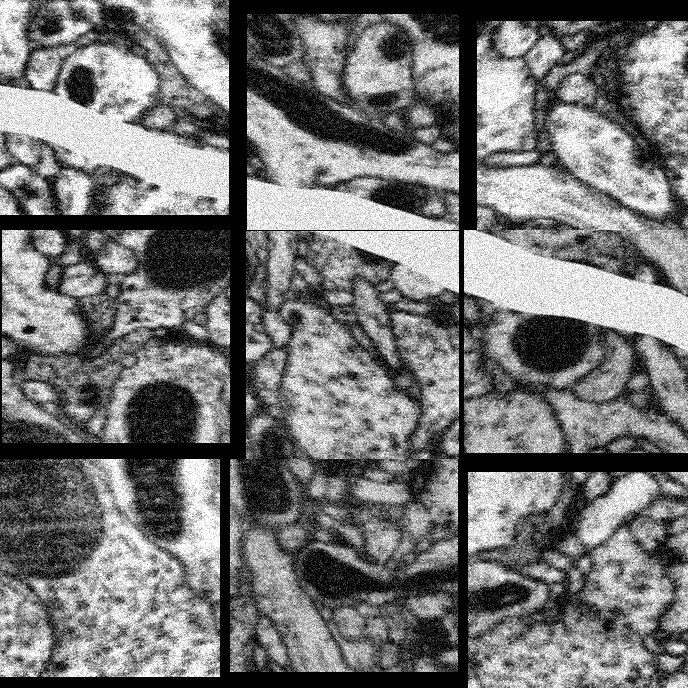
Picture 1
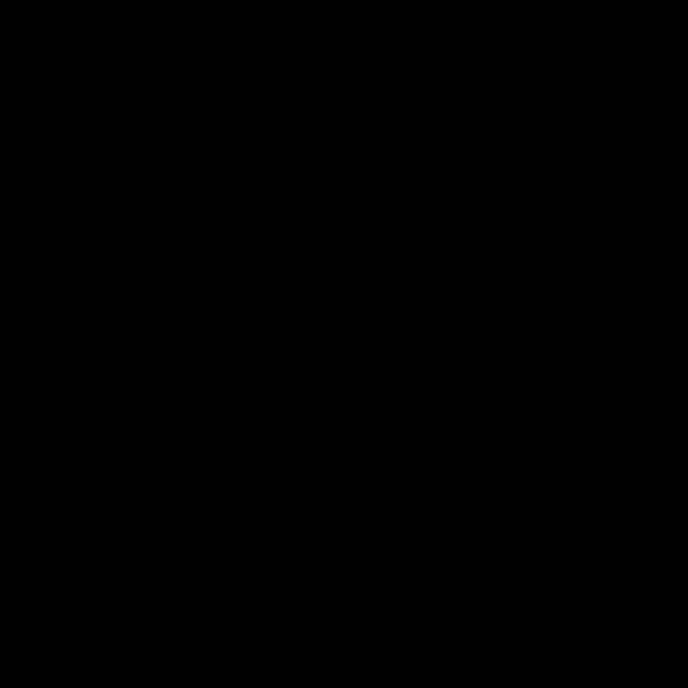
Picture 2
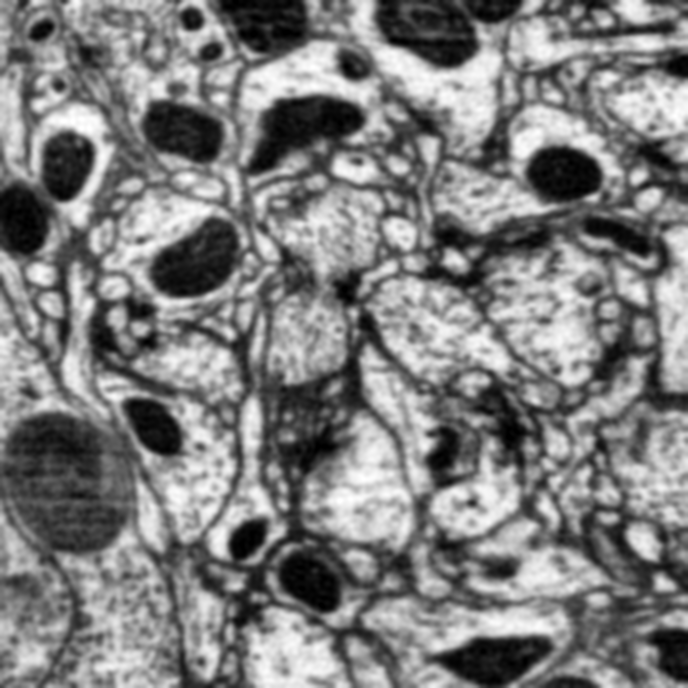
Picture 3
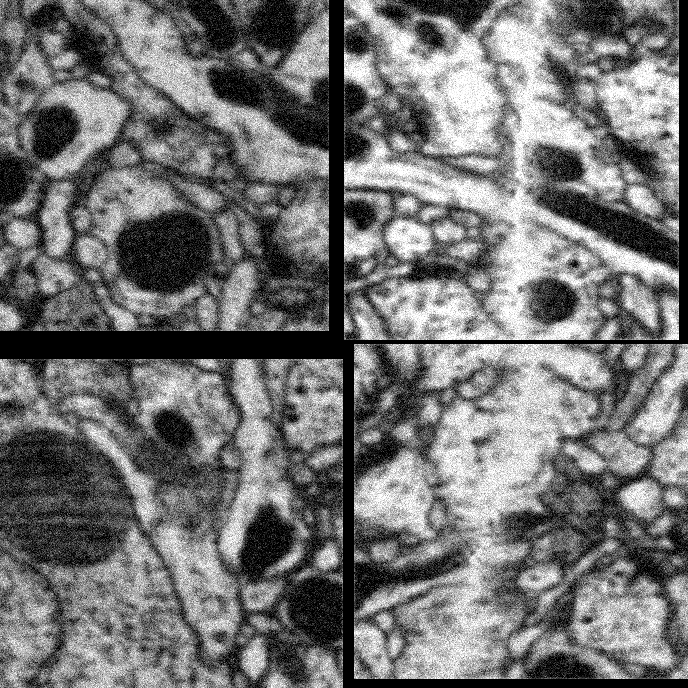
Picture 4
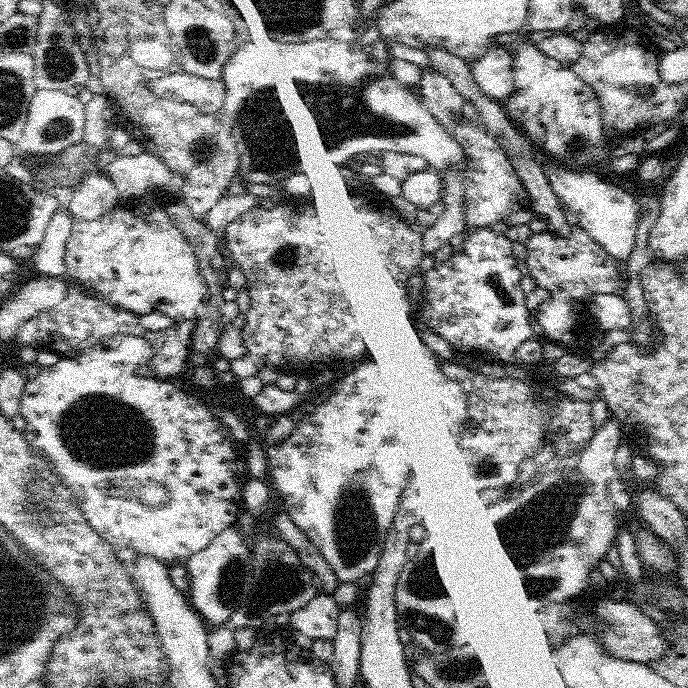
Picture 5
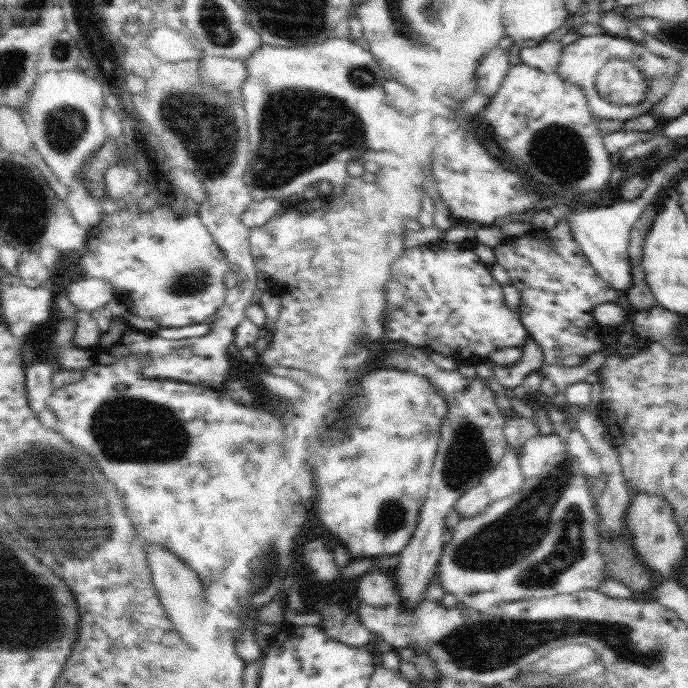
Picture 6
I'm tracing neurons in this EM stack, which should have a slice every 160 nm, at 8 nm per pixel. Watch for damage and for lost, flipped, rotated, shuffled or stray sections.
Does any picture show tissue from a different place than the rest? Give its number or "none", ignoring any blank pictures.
none

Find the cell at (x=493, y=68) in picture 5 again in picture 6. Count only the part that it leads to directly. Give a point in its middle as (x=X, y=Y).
(x=493, y=69)

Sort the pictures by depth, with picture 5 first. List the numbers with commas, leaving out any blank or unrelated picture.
5, 6, 3, 4, 1

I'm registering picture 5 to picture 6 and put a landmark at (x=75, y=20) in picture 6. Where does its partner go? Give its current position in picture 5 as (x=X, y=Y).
(x=70, y=40)

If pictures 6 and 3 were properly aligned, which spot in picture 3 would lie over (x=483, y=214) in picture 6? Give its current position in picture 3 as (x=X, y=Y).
(x=475, y=235)

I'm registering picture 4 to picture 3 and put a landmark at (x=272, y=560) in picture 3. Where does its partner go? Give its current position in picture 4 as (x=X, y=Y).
(x=286, y=589)

